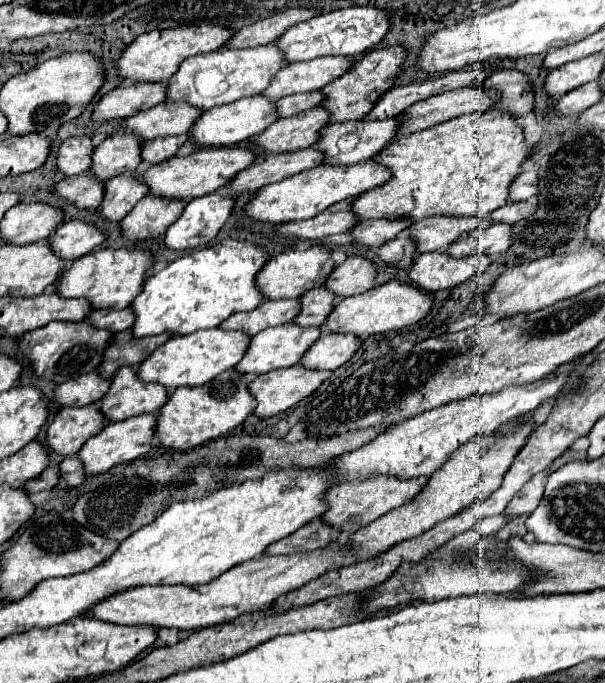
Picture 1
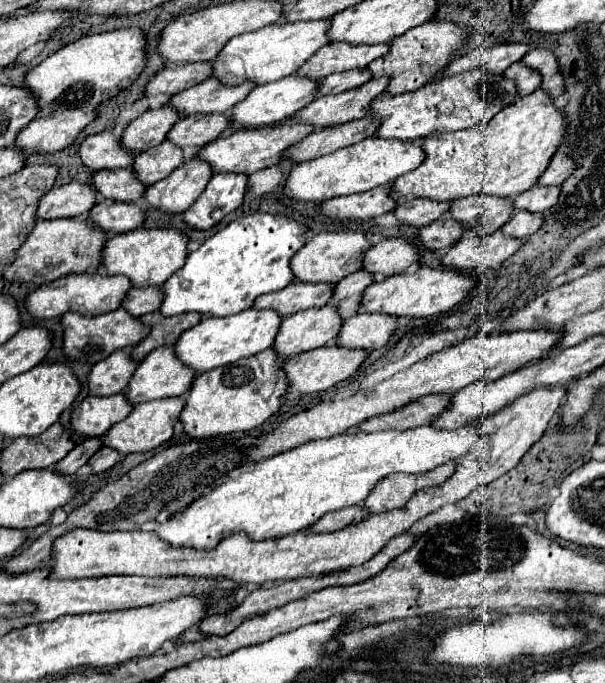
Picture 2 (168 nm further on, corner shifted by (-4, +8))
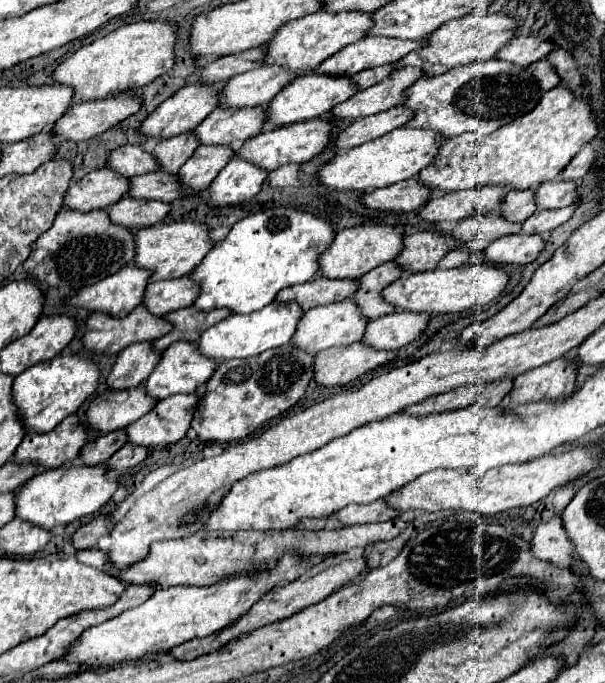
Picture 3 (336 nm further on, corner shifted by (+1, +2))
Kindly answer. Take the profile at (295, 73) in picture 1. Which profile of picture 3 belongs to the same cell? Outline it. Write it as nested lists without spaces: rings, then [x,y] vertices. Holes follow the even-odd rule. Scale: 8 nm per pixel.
[[[366,36],[356,44],[350,44],[336,52],[332,58],[324,60],[316,72],[330,74],[330,76],[352,76],[362,72],[358,64],[370,64],[368,68],[394,64],[404,58],[408,52],[424,48],[426,40],[400,40],[400,38],[386,38],[386,36]]]

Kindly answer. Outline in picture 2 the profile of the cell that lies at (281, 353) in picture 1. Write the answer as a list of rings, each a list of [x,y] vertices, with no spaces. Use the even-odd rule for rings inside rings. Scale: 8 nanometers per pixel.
[[[329,304],[323,308],[291,314],[281,320],[281,326],[273,342],[273,350],[281,358],[287,358],[305,350],[331,344],[341,328],[341,322],[343,320],[337,312],[331,310]]]

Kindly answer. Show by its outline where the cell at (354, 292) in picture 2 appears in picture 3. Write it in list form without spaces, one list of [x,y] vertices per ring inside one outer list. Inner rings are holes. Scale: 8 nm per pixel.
[[[388,262],[360,278],[360,288],[354,296],[354,302],[362,308],[366,318],[374,320],[394,312],[394,306],[382,298],[382,290],[394,280],[398,280],[402,274],[404,270],[396,262]]]

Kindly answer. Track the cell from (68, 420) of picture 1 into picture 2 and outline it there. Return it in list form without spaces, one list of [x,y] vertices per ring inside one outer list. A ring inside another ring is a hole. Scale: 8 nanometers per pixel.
[[[121,394],[105,398],[87,396],[71,412],[71,428],[85,438],[101,438],[115,422],[123,420],[129,410],[131,406],[125,402],[125,398],[121,398]]]

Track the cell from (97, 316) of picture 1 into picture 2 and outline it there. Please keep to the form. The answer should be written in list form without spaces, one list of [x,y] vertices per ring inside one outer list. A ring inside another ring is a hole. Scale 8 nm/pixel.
[[[131,288],[127,296],[121,302],[121,308],[125,308],[131,316],[143,316],[157,310],[157,302],[161,302],[161,294],[157,294],[159,288]]]

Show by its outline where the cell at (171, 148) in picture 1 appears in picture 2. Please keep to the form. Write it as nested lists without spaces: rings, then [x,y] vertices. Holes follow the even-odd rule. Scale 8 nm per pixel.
[[[197,114],[193,118],[183,118],[175,122],[167,134],[167,140],[183,150],[184,159],[187,161],[201,149],[201,146],[223,134],[227,126],[227,114]]]

